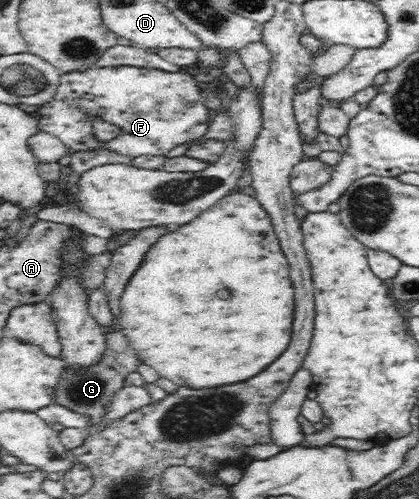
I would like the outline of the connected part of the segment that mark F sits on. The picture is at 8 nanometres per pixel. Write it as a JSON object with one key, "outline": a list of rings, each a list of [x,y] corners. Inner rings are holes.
{"outline":[[[127,66],[97,67],[85,72],[61,74],[53,101],[38,106],[34,116],[38,122],[38,129],[58,137],[68,146],[68,151],[73,151],[73,149],[81,151],[81,149],[95,147],[97,142],[93,138],[92,131],[96,123],[115,125],[119,127],[119,135],[113,141],[109,141],[106,146],[132,158],[139,155],[165,156],[168,151],[179,145],[204,137],[210,125],[209,109],[205,105],[198,83],[192,76]]]}

